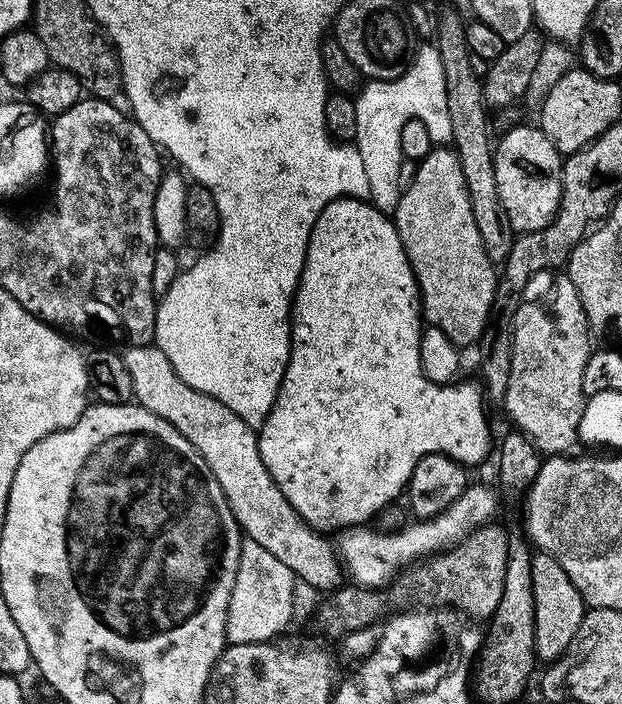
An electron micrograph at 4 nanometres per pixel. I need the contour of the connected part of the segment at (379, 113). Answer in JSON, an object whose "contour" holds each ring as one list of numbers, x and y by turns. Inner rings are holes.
{"contour":[[435,43,420,44,420,53,398,78,393,80,368,80,355,97,358,110,358,130,354,147,362,154,362,167,366,169,366,179,370,182,368,200,378,211,395,213,402,183,399,168,405,161,402,154,402,126,408,120,431,121,439,114,439,106,446,98,446,78,442,74,440,49]]}

